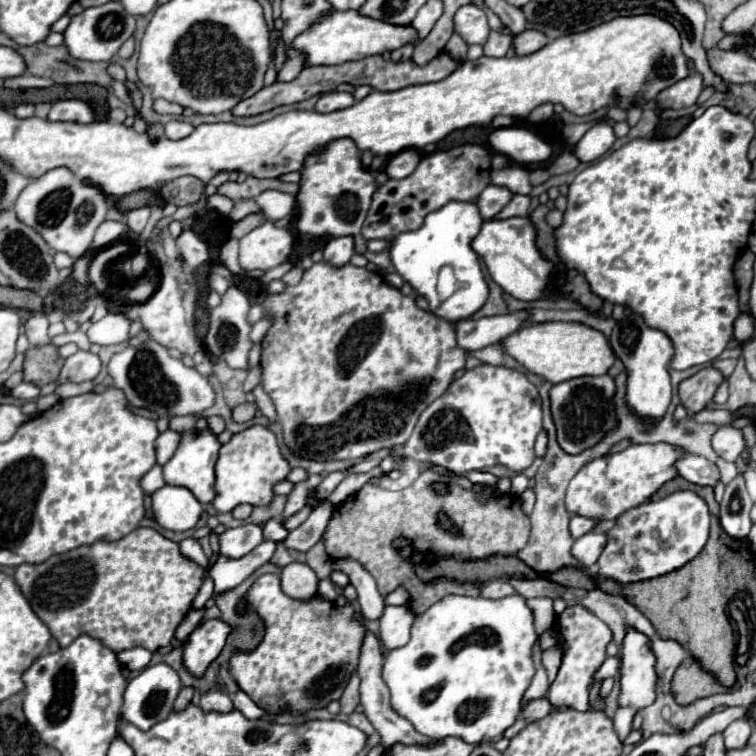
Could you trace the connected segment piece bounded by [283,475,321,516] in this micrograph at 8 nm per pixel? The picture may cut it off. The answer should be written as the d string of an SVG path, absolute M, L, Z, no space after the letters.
M311 475L307 480L297 482L297 484L293 486L293 490L289 492L289 496L287 496L287 503L283 516L291 516L293 512L298 512L299 508L303 508L305 498L307 498L307 492L309 492L313 486L317 486L319 480L321 480L320 475Z

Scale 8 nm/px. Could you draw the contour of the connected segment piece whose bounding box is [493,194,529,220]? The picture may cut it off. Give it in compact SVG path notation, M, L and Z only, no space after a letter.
M513 196L511 202L493 218L493 220L505 220L505 218L513 218L513 216L525 216L529 212L529 196Z

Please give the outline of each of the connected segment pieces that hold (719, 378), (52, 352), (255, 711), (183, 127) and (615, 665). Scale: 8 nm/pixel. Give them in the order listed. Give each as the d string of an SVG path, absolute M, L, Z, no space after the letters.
M703 368L695 376L683 380L679 384L681 404L689 412L701 412L715 396L719 384L723 382L723 374L715 368Z
M41 346L41 348L29 348L25 358L25 382L31 382L35 386L45 386L49 382L55 382L59 378L63 366L63 358L57 356L57 346Z
M235 692L233 706L249 720L257 720L265 714L261 708L257 708L257 704L253 704L253 700L249 700L249 696L245 696L245 692Z
M169 120L165 124L165 136L171 140L185 138L185 136L189 136L189 132L193 132L193 126L185 120Z
M607 658L603 666L597 670L597 680L605 680L609 676L615 676L619 672L619 658Z

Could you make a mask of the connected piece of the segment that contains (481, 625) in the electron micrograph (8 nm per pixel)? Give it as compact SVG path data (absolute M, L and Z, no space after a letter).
M449 594L417 614L411 626L411 640L387 654L383 680L391 690L391 708L407 718L417 732L433 740L459 736L469 744L497 742L521 712L521 696L533 678L531 650L535 640L533 612L521 594L497 600Z

